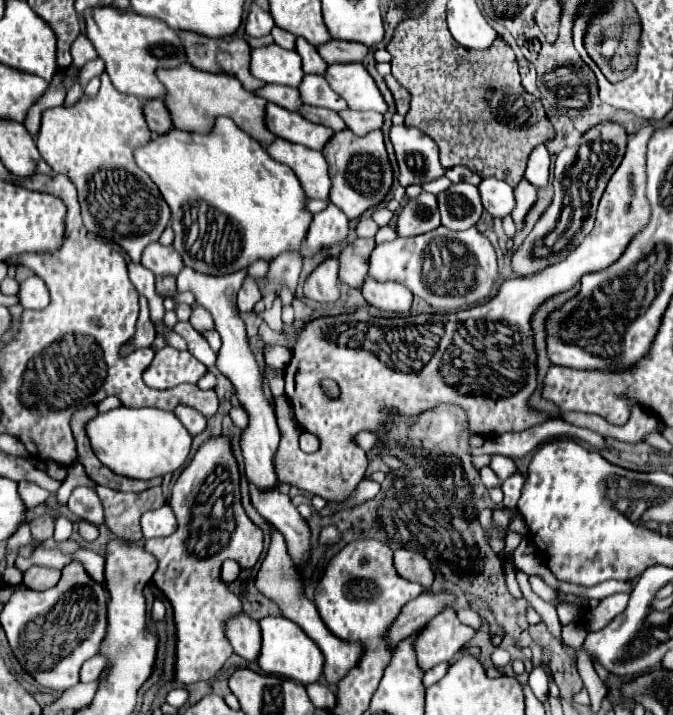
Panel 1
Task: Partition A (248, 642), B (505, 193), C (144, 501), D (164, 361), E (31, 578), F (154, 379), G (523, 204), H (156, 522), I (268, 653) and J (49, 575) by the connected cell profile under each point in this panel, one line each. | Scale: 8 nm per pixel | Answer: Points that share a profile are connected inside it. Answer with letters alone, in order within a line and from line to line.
A
B
C
D F
E J
G
H
I

